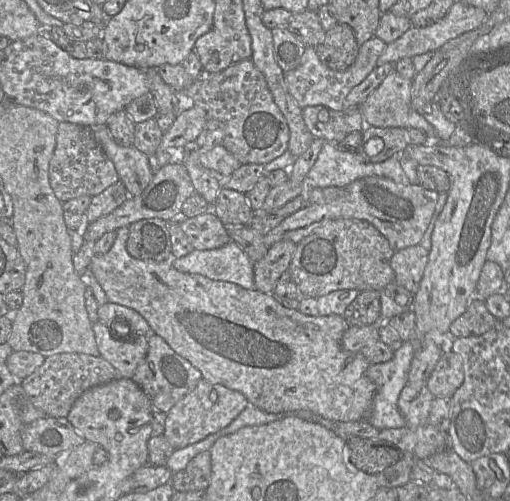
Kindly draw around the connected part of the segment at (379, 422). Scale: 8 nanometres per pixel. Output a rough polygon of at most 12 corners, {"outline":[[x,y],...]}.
{"outline":[[414,346],[370,364],[376,385],[370,414],[376,428],[402,428],[398,398],[408,383]]}

